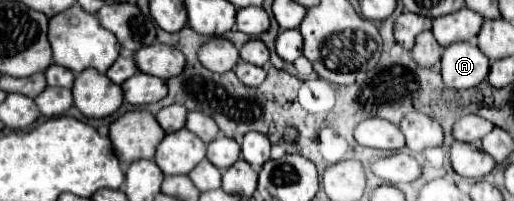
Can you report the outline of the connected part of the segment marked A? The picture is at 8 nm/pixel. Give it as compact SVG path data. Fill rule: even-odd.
M452 43L442 55L442 79L446 87L476 87L490 69L488 57L472 43Z

